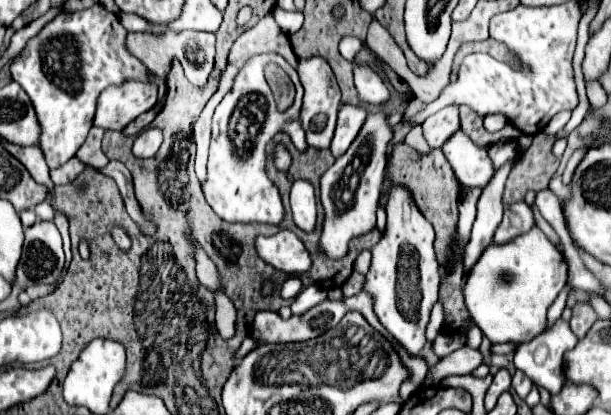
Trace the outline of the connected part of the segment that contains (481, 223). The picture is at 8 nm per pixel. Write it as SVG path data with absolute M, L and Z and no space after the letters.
M506 161L496 171L496 175L492 177L492 181L486 185L486 189L478 199L478 215L472 227L472 239L464 249L464 275L480 259L480 253L484 253L484 247L492 243L494 231L502 221L502 211L504 211L502 193L504 193L504 183L512 165L514 161Z

